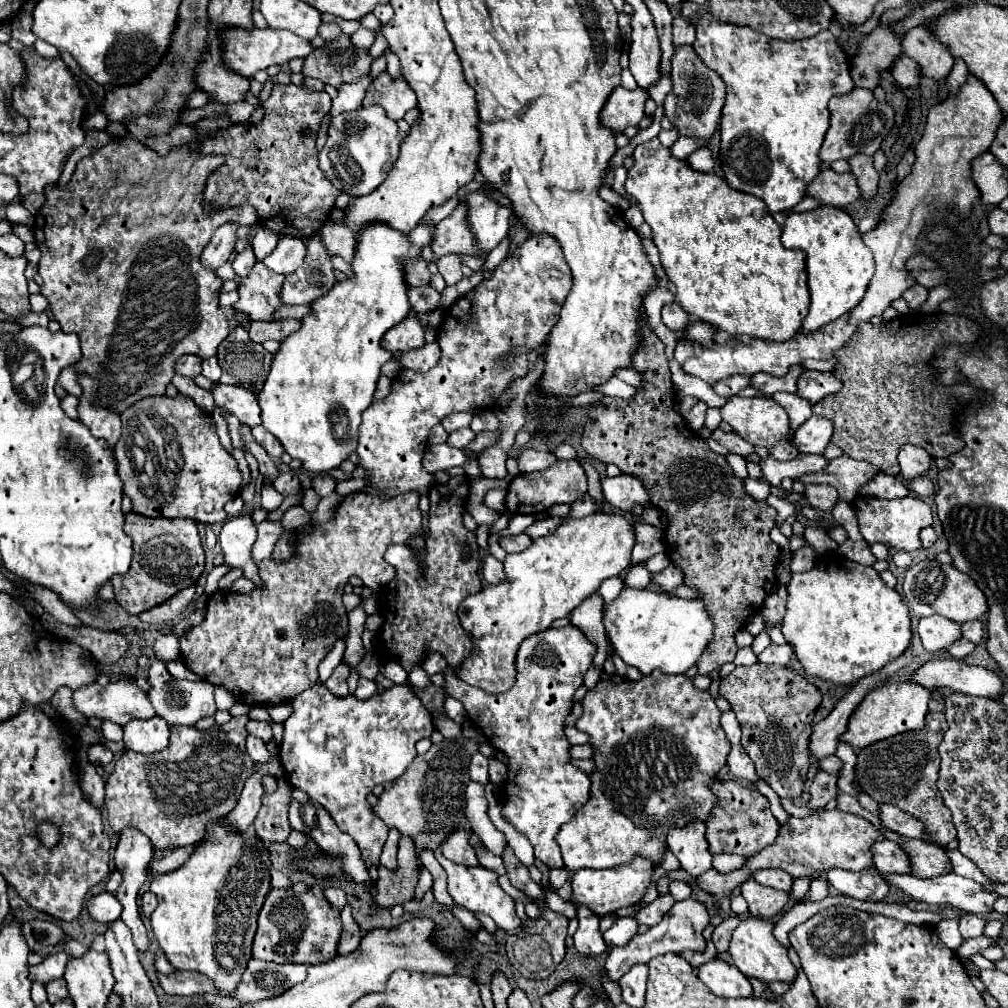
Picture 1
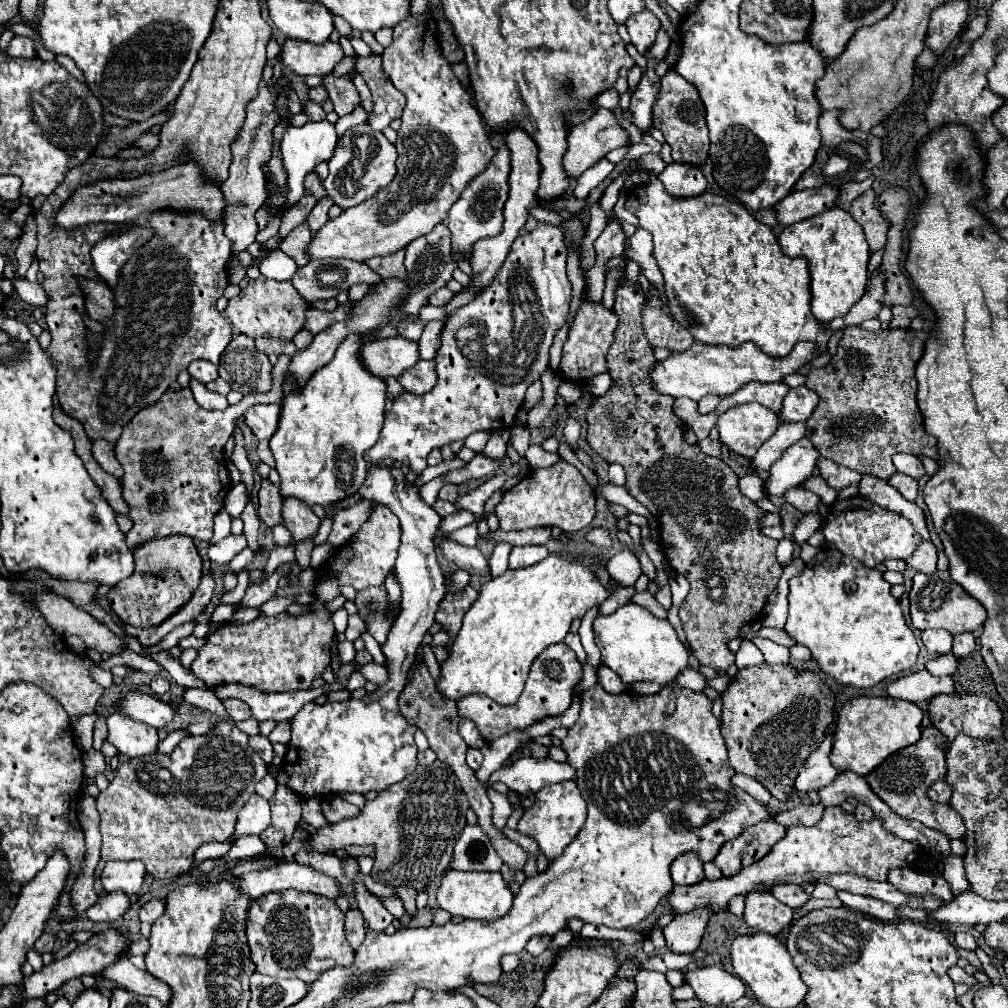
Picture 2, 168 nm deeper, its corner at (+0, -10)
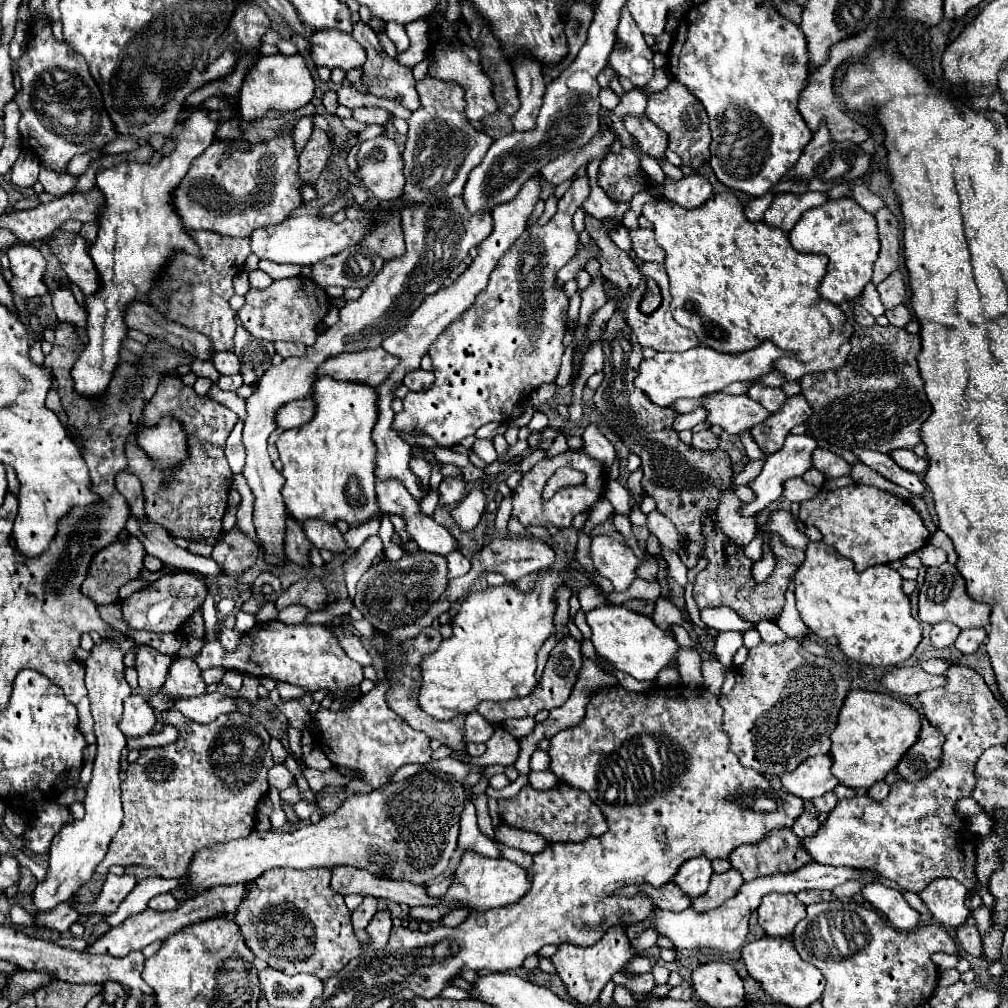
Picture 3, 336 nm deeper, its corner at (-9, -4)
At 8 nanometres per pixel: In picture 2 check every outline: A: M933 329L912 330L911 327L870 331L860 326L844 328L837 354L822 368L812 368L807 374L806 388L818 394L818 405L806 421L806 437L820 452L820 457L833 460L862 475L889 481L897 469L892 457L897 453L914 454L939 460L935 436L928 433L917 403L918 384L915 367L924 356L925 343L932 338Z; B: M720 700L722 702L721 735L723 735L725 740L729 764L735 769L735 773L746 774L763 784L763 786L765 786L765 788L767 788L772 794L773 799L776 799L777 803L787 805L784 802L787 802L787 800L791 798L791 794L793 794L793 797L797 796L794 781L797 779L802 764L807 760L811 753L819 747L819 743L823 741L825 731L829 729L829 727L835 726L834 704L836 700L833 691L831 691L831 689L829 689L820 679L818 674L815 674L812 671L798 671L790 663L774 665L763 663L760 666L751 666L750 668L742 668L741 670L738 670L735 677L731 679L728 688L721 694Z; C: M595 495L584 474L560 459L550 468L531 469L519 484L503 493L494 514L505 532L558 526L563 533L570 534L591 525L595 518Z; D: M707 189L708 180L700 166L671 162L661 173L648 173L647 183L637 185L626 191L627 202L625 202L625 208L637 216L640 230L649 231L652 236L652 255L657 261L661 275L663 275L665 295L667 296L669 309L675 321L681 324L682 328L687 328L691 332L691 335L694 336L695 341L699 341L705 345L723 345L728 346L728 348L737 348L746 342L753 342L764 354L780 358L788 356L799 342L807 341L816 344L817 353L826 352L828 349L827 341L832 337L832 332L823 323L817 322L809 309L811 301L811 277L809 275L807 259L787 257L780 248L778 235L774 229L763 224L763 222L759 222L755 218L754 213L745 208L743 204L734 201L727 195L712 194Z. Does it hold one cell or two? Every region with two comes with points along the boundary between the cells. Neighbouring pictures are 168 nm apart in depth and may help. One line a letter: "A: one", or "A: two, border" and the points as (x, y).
A: one
B: one
C: one
D: two, border (659, 173), (657, 177), (661, 184), (673, 196), (697, 195), (702, 191), (706, 191)

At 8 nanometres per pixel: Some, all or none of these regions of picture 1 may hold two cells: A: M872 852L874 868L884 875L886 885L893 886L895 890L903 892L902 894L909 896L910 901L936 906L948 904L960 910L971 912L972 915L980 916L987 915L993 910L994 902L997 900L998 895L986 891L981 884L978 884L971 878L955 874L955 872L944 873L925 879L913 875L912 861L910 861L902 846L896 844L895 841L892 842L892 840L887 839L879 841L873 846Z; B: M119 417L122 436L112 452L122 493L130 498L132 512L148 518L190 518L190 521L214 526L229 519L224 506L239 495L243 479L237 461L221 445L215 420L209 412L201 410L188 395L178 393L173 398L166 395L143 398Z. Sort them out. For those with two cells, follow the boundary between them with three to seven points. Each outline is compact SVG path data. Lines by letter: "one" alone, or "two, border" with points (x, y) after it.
A: two, border (911, 873), (896, 872), (884, 875)
B: one

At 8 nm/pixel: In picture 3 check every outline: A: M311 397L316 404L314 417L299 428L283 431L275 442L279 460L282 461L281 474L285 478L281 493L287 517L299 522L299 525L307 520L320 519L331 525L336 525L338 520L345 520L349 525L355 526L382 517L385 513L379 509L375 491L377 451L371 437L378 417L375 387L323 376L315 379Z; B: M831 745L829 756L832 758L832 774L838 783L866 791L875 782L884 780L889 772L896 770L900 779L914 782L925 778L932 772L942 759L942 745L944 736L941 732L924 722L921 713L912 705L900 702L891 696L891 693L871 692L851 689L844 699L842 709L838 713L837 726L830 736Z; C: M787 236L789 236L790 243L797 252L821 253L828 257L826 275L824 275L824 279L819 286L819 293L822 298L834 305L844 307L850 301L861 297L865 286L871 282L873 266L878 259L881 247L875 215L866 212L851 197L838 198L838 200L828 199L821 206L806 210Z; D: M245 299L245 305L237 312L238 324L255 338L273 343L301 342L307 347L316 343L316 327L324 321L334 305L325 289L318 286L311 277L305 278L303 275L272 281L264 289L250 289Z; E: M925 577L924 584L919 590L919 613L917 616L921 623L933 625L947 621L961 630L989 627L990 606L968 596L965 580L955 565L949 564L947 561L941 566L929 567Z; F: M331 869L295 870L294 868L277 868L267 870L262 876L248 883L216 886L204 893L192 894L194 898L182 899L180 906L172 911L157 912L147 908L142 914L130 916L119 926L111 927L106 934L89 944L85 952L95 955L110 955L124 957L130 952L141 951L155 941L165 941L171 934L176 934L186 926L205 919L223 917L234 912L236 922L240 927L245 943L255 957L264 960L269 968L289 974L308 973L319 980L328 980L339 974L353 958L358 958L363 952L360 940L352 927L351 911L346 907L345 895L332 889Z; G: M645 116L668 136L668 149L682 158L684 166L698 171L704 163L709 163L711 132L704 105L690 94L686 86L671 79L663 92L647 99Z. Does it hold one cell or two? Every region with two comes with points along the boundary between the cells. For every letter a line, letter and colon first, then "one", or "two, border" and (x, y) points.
A: one
B: two, border (923, 721), (920, 724), (915, 741), (899, 760), (895, 769)
C: one
D: one
E: one
F: two, border (248, 883), (246, 885), (246, 892), (235, 911)
G: one

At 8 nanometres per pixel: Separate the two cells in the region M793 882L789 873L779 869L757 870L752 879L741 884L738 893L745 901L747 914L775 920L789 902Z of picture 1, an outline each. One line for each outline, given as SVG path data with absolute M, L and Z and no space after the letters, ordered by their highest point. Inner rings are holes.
M779 869L757 870L756 873L753 873L752 879L757 880L757 882L769 886L770 888L775 888L776 890L782 890L788 893L790 893L794 882L794 879L789 873Z
M755 879L743 882L738 893L745 901L747 914L770 920L782 915L790 899L788 892L770 888Z

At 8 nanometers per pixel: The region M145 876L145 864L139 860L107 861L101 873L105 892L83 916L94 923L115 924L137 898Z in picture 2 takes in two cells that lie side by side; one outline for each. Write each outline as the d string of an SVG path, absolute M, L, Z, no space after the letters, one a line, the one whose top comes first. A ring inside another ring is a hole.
M139 860L107 861L101 880L106 892L120 891L133 901L143 886L145 876L145 864Z
M120 891L104 892L100 895L97 904L90 906L83 916L94 923L112 923L115 924L118 918L121 918L131 903L130 897Z

